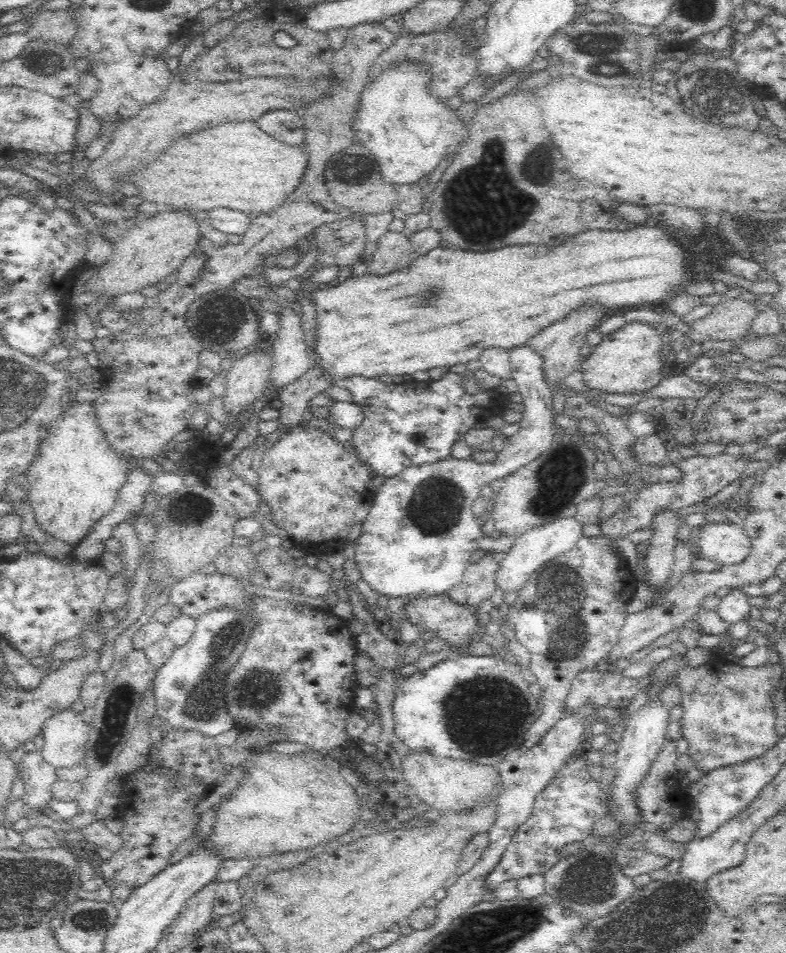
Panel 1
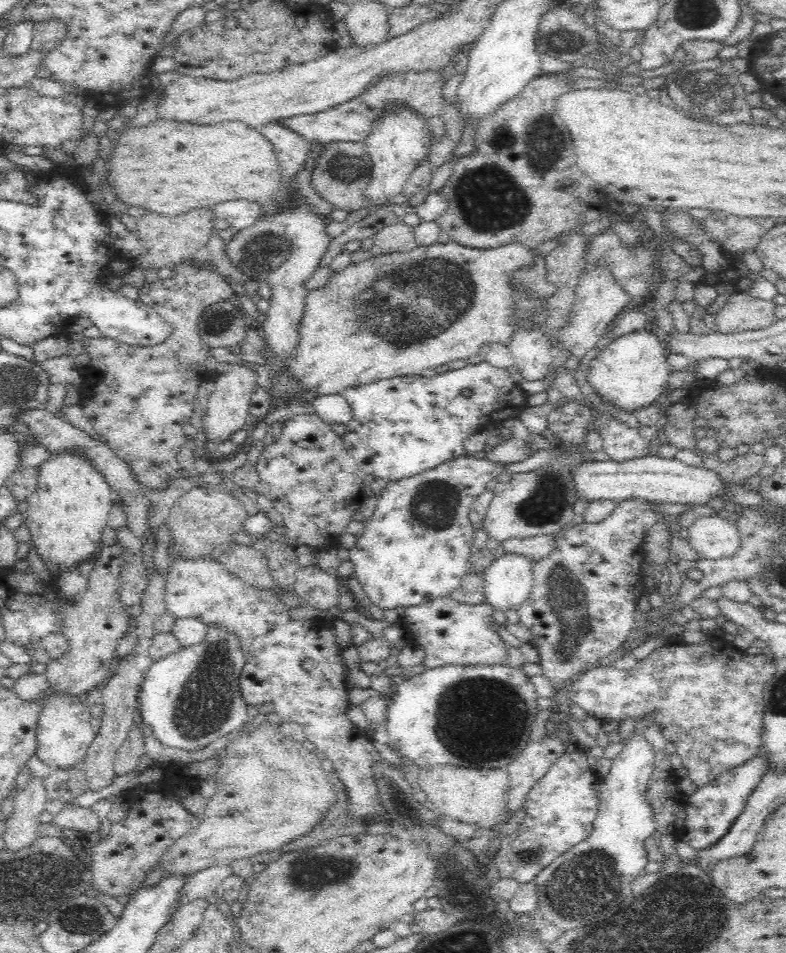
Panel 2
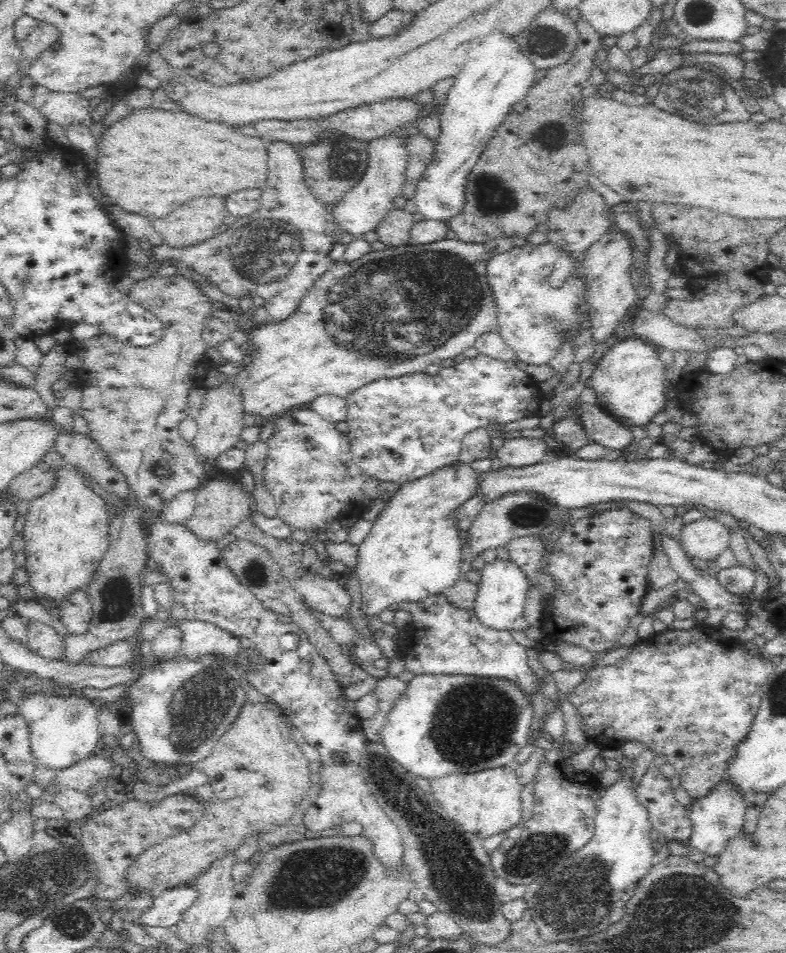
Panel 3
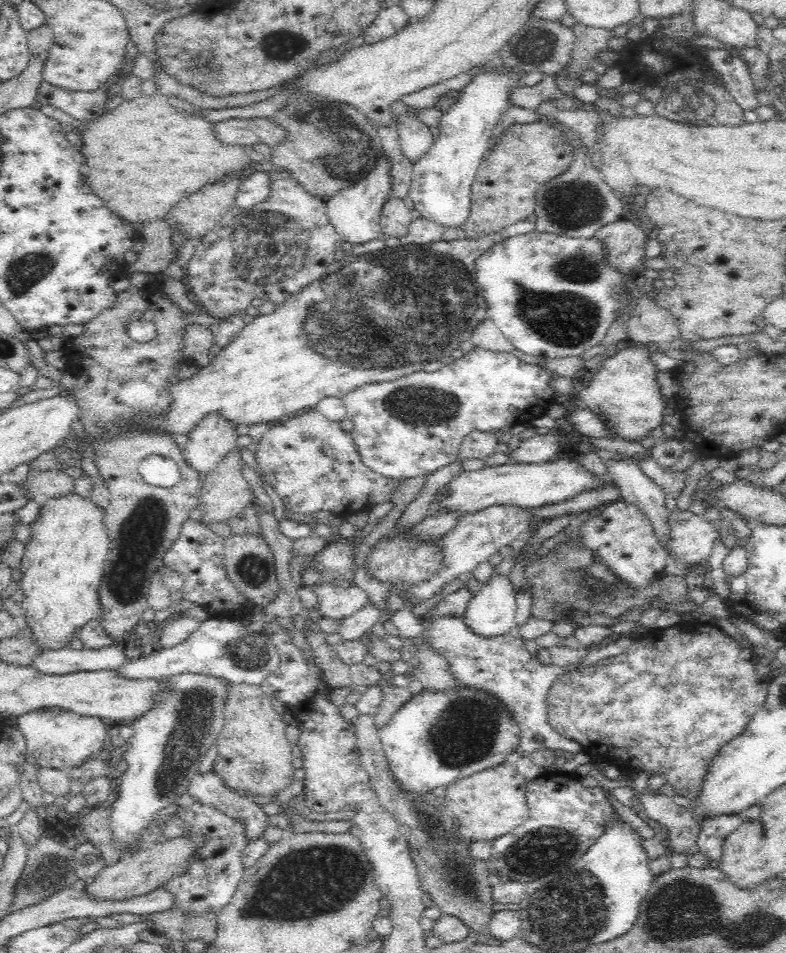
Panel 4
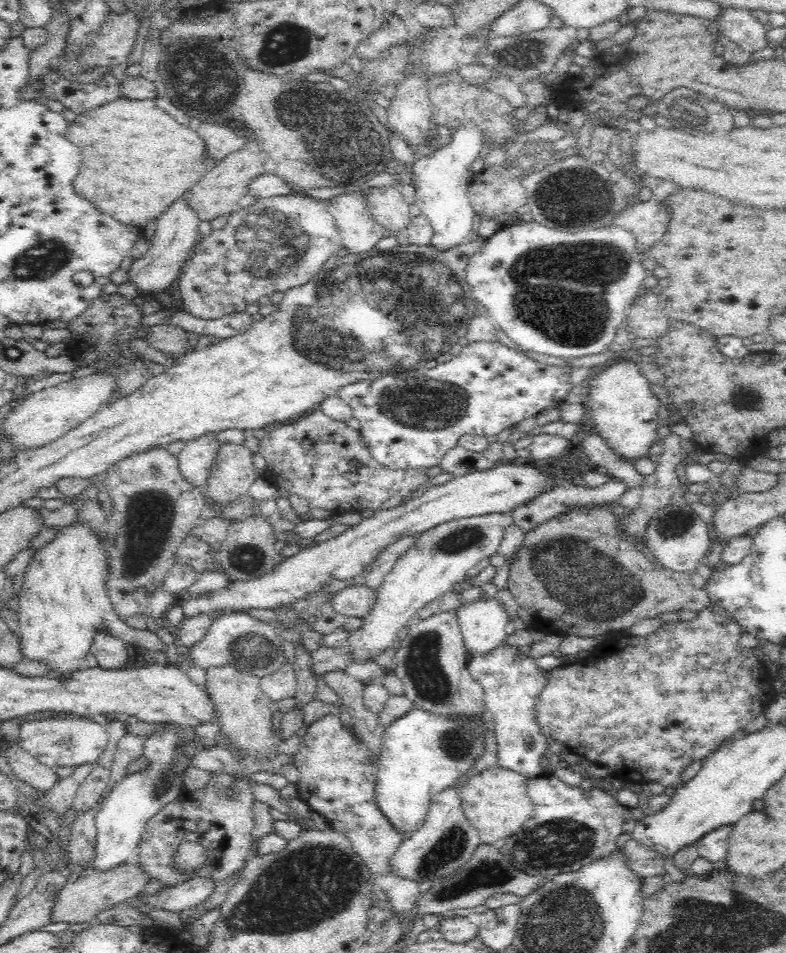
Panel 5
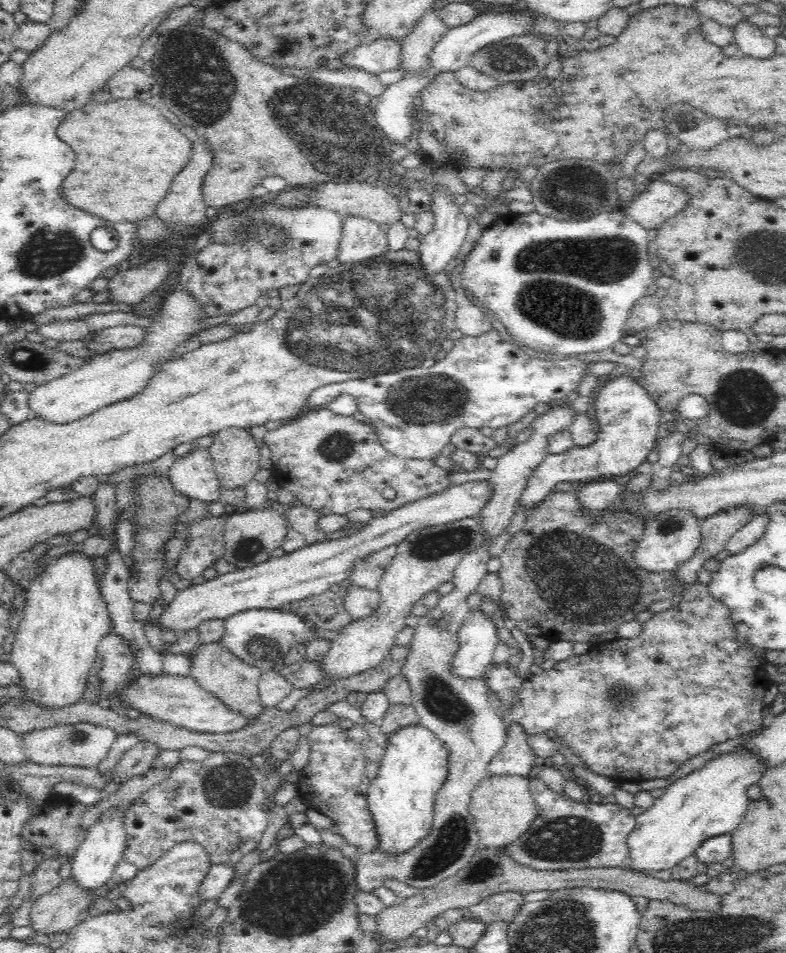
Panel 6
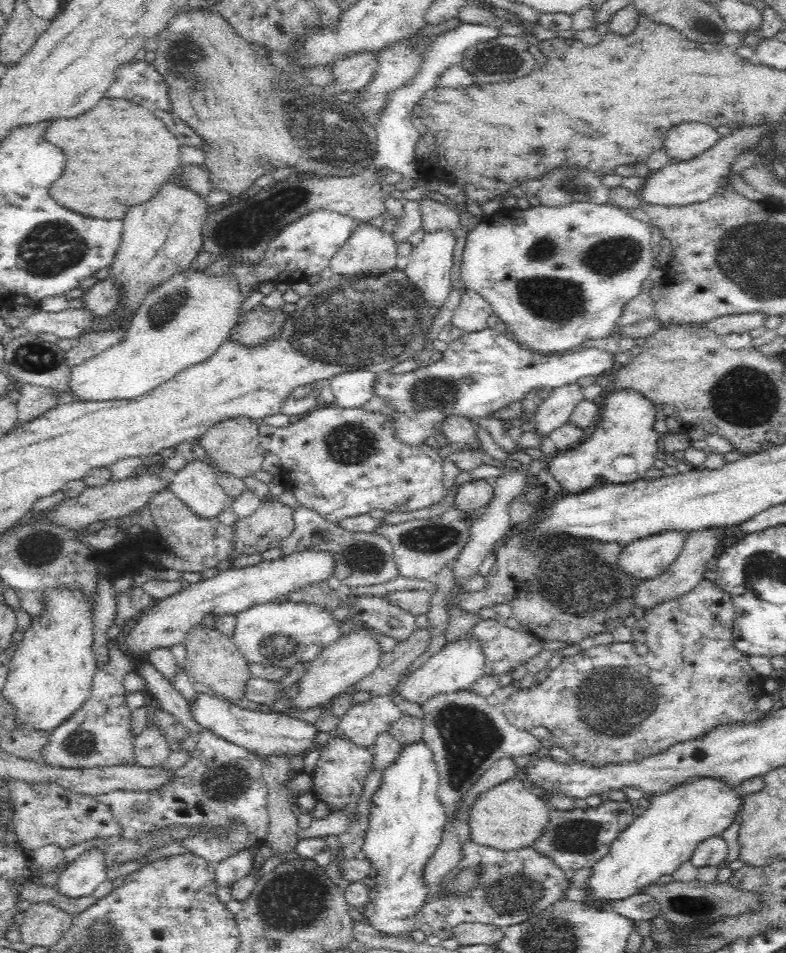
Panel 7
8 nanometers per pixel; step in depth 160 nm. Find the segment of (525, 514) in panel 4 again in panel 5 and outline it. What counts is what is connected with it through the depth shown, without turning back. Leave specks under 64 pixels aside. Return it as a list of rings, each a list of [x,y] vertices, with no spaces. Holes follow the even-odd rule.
[[[494,512],[451,520],[419,533],[414,548],[398,560],[376,590],[374,607],[362,618],[364,626],[347,638],[344,649],[349,651],[354,662],[366,661],[382,650],[393,649],[397,644],[396,634],[402,628],[409,627],[424,606],[453,591],[454,585],[462,581],[476,564],[498,551],[506,528],[514,522],[510,513]]]

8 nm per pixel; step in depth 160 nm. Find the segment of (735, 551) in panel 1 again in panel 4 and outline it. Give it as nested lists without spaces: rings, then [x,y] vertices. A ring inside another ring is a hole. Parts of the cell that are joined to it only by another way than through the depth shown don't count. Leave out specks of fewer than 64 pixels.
[[[674,509],[669,513],[672,553],[682,565],[702,565],[711,557],[717,539],[718,525],[706,521],[703,515]]]

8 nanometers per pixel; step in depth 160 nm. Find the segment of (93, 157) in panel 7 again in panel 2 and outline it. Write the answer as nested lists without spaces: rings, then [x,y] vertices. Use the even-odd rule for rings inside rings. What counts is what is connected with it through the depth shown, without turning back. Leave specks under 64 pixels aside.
[[[156,120],[144,128],[136,128],[136,130],[126,130],[124,136],[116,142],[116,148],[114,148],[114,156],[109,160],[110,174],[108,174],[109,183],[112,184],[112,188],[116,190],[116,194],[120,196],[120,200],[124,204],[130,204],[130,206],[144,206],[152,212],[158,212],[164,217],[178,217],[183,215],[190,208],[210,208],[214,204],[220,204],[220,202],[226,202],[226,200],[246,200],[248,202],[256,202],[258,205],[268,205],[274,198],[274,193],[279,191],[283,184],[281,183],[281,166],[279,165],[278,158],[274,154],[274,145],[270,143],[258,130],[252,129],[250,126],[243,124],[242,122],[222,122],[222,124],[216,124],[216,126],[186,126],[182,122],[168,122],[168,120]]]

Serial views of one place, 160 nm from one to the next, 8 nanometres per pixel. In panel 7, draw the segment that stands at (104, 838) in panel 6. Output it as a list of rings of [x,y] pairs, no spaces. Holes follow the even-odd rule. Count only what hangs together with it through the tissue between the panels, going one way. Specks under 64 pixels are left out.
[[[91,847],[65,867],[57,881],[57,889],[70,898],[92,895],[107,880],[107,866],[103,847]]]

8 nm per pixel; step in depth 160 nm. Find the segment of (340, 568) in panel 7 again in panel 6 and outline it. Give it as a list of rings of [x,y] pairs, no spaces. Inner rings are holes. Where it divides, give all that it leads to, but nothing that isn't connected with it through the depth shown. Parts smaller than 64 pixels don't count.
[[[274,498],[270,501],[269,506],[276,507],[284,517],[286,536],[284,536],[281,548],[285,554],[295,552],[307,545],[327,541],[332,536],[316,527],[316,522],[321,516],[306,505],[286,507]],[[390,545],[356,564],[349,578],[352,586],[377,591],[381,577],[396,557],[397,552],[398,546]]]

